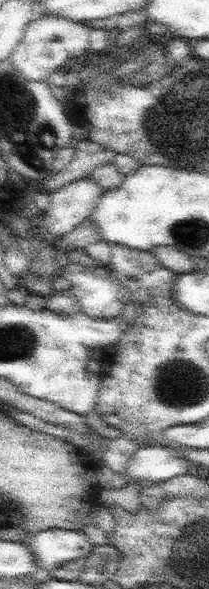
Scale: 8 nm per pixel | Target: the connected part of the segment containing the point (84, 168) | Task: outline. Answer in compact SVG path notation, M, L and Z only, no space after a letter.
M88 138L79 141L75 150L74 159L63 170L52 173L49 178L41 180L45 189L39 188L38 190L51 194L54 190L70 182L89 177L101 165L113 163L118 155L116 150L106 148Z

